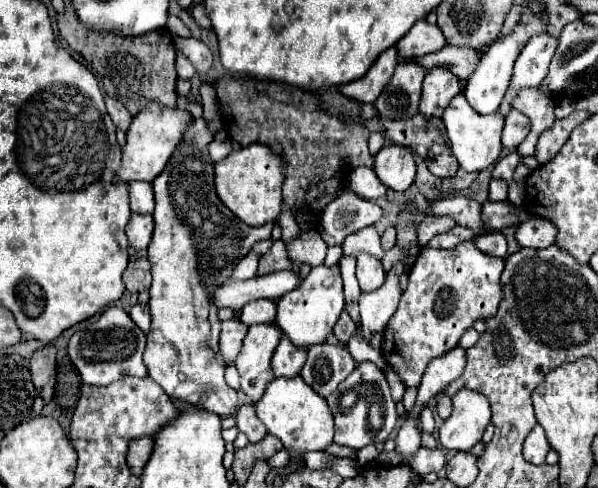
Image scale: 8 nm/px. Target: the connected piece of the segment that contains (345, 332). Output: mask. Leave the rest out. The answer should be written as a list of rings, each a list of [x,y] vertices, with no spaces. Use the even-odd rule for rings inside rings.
[[[343,310],[343,314],[339,316],[339,322],[337,322],[335,328],[333,328],[333,334],[335,334],[341,342],[349,342],[349,340],[355,336],[355,332],[357,332],[357,324],[351,320],[349,312]]]

